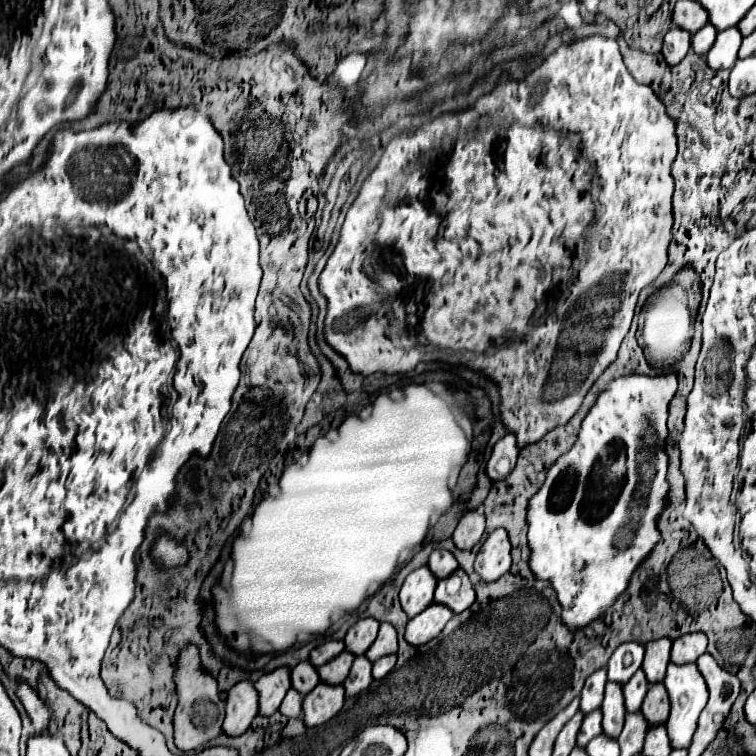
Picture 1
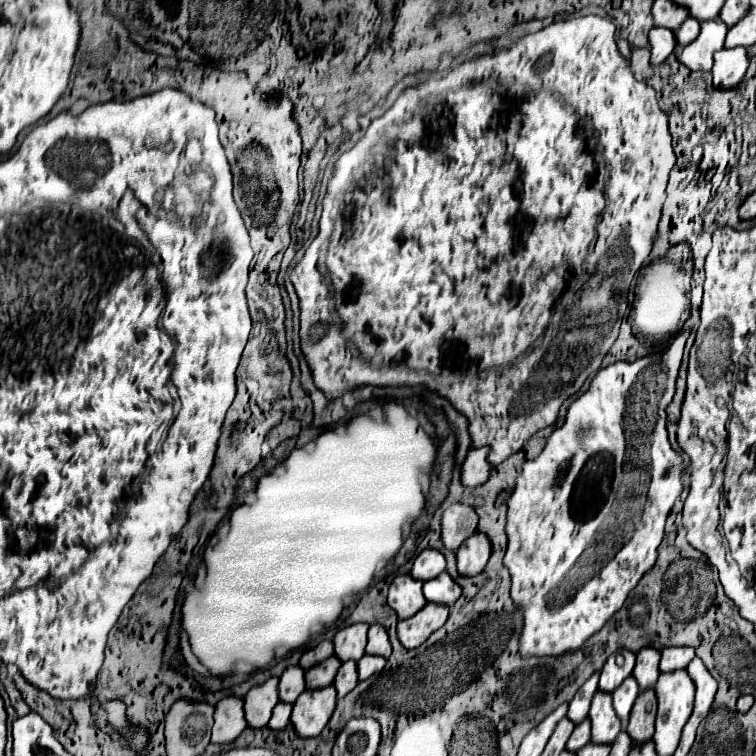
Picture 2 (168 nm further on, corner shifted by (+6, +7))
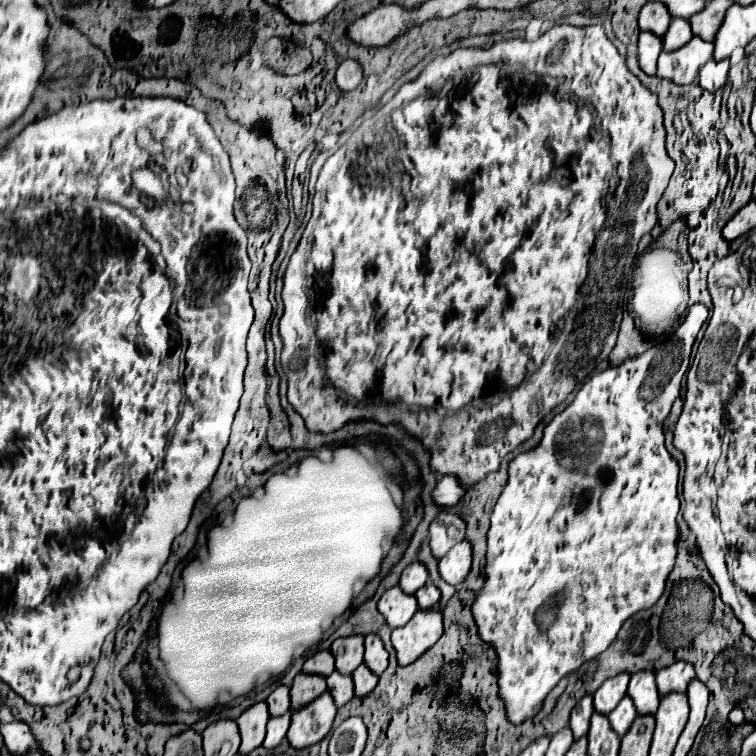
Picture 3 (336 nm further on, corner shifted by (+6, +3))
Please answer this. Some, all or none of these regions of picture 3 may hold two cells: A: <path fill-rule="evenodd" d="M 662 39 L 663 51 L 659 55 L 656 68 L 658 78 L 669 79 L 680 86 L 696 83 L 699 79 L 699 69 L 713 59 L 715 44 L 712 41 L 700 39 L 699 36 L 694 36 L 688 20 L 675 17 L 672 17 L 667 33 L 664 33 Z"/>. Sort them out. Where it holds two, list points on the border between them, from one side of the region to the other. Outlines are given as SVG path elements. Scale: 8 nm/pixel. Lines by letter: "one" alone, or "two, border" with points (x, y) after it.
A: two, border (693, 37), (681, 47), (671, 51), (663, 51)

